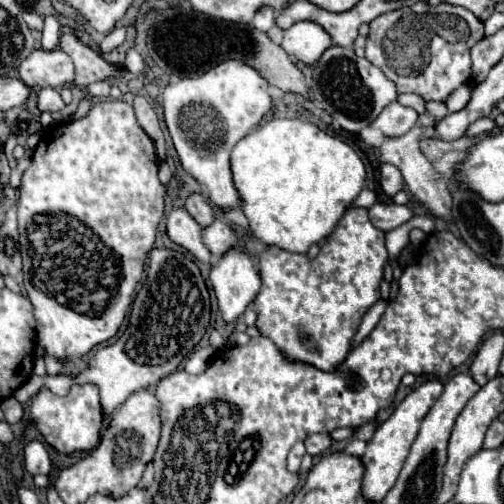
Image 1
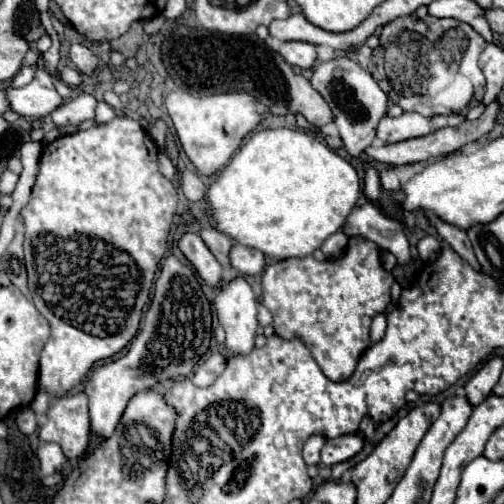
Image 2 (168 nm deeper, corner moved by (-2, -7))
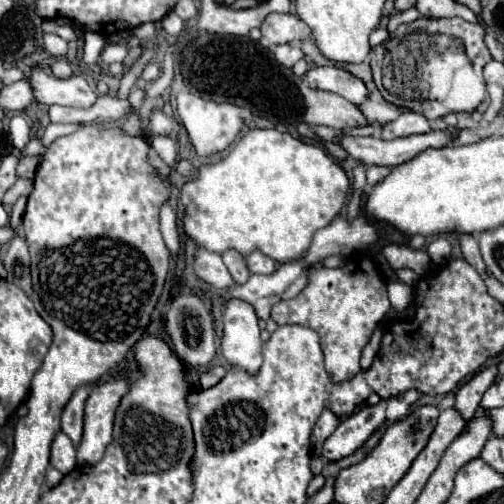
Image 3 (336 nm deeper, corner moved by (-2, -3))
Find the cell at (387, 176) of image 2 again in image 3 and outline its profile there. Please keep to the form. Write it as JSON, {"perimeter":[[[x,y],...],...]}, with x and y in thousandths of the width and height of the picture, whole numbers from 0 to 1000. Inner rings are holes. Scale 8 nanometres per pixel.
{"perimeter":[[[732,329],[728,333],[728,369],[744,369],[772,345],[772,333],[764,329]]]}

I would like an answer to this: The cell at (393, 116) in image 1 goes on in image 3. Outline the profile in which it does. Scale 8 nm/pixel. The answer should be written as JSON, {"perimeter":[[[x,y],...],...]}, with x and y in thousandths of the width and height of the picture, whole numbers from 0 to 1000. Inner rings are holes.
{"perimeter":[[[800,222],[784,242],[764,246],[756,258],[760,278],[780,278],[780,274],[800,274],[800,270],[819,270],[819,266],[847,266],[855,262],[851,238],[835,222]]]}

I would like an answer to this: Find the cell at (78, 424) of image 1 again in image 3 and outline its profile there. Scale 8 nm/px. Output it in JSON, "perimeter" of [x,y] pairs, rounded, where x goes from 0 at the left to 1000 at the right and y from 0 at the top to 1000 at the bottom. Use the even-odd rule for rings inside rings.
{"perimeter":[[[169,766],[153,770],[141,786],[141,794],[133,798],[125,825],[121,825],[121,853],[141,869],[141,877],[153,885],[165,861],[165,810],[169,810],[169,794],[173,794],[177,778]]]}

